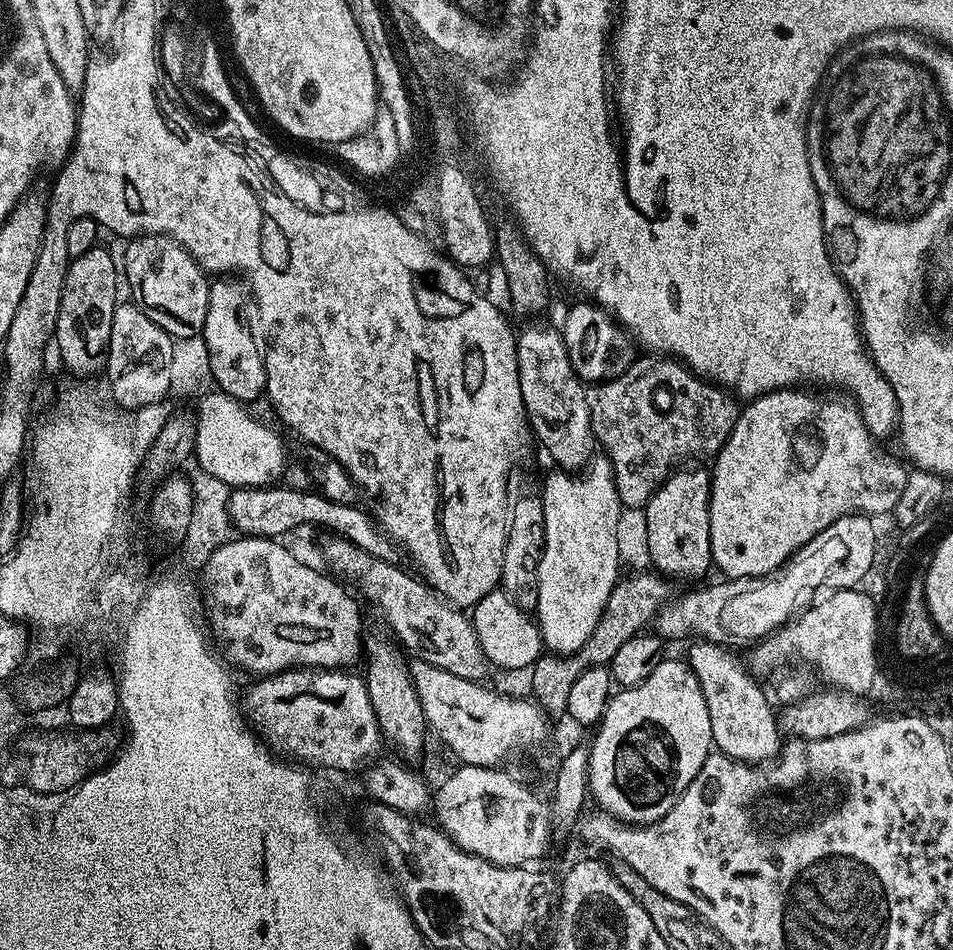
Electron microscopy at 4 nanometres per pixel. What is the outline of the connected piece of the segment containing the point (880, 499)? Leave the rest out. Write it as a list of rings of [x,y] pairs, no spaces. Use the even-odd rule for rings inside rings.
[[[793,386],[790,388],[781,387],[778,391],[767,392],[764,396],[757,395],[751,402],[745,403],[741,407],[740,417],[730,434],[730,438],[721,446],[719,452],[714,457],[716,465],[711,465],[710,468],[712,478],[710,546],[712,547],[712,563],[717,569],[721,568],[724,571],[723,575],[725,577],[765,577],[769,572],[774,571],[775,568],[782,568],[787,560],[792,559],[792,555],[799,548],[806,546],[806,542],[810,542],[810,538],[822,534],[822,530],[826,530],[826,526],[830,526],[830,522],[853,514],[863,514],[869,518],[877,518],[876,516],[882,515],[883,512],[886,512],[886,514],[891,513],[899,498],[902,497],[902,490],[905,489],[909,469],[899,459],[896,461],[894,457],[887,456],[876,445],[879,443],[877,443],[872,433],[865,426],[864,419],[860,417],[860,409],[856,407],[855,403],[840,394],[832,394],[832,397],[816,397],[812,392],[815,391],[805,390],[800,386]]]

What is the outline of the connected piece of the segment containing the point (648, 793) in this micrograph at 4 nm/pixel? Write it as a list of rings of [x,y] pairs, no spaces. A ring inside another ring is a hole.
[[[666,658],[658,666],[654,666],[654,674],[650,674],[650,678],[646,678],[638,686],[620,688],[609,700],[608,709],[604,711],[604,717],[600,719],[596,731],[598,731],[596,737],[590,740],[588,791],[591,799],[596,799],[595,807],[599,811],[606,812],[608,815],[613,816],[615,820],[620,820],[629,826],[643,826],[661,820],[675,806],[678,798],[682,798],[682,794],[688,789],[690,782],[694,782],[698,770],[702,770],[706,758],[714,748],[712,735],[710,734],[710,710],[706,706],[706,698],[702,694],[702,686],[698,682],[696,675],[692,673],[692,668],[683,659],[672,660],[672,658]]]

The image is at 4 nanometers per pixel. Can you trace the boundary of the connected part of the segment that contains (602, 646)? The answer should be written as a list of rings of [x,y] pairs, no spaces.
[[[640,570],[636,576],[625,575],[615,586],[610,594],[610,602],[606,602],[606,610],[602,610],[602,618],[598,618],[598,626],[594,626],[594,634],[574,650],[569,656],[557,656],[555,654],[541,655],[540,659],[532,665],[532,692],[535,703],[544,709],[549,717],[563,717],[568,710],[570,702],[570,689],[574,682],[582,675],[582,670],[599,668],[611,665],[614,654],[618,654],[619,648],[630,638],[641,635],[644,628],[653,623],[656,613],[673,599],[673,585],[665,577],[652,570]]]

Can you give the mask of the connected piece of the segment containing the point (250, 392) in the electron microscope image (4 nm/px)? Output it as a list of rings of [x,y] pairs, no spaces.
[[[213,279],[208,286],[208,309],[202,335],[209,348],[209,370],[211,379],[216,379],[215,387],[235,400],[249,402],[265,395],[266,366],[257,333],[254,328],[252,333],[244,317],[244,296],[246,300],[246,288],[239,279]]]

